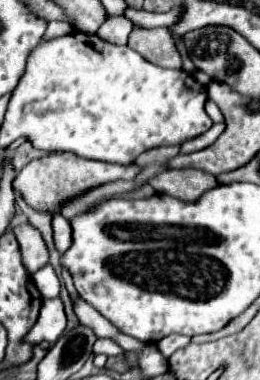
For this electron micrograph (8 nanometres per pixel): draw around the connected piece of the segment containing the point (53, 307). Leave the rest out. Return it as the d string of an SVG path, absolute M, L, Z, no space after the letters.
M59 298L43 300L39 318L33 324L33 328L29 330L29 334L25 334L23 340L27 344L41 344L41 342L53 344L65 330L65 324L67 324L67 318L63 312L63 302Z

